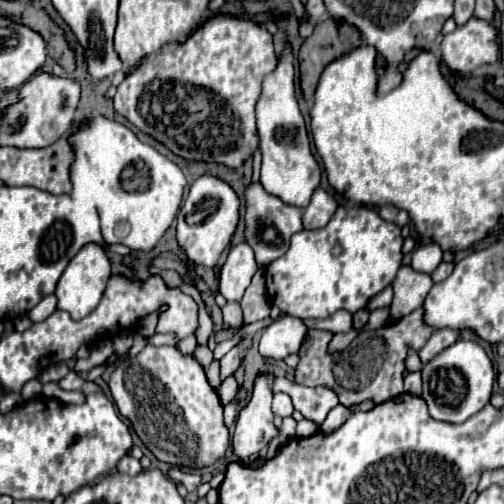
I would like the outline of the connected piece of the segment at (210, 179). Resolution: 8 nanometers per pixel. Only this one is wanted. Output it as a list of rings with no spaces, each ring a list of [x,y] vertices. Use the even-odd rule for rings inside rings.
[[[202,176],[198,178],[188,192],[188,198],[184,200],[180,212],[178,212],[178,244],[184,250],[184,254],[208,268],[212,268],[224,248],[230,244],[230,238],[238,226],[238,210],[240,210],[240,198],[232,190],[230,184],[216,176]]]

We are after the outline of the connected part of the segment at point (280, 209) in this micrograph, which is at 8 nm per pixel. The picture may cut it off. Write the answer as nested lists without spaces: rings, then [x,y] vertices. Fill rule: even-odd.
[[[260,184],[246,188],[246,242],[260,254],[286,254],[292,234],[304,230],[302,210],[284,204],[280,198],[268,194]]]

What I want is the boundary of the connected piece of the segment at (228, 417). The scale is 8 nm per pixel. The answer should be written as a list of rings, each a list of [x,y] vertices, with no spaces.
[[[240,390],[240,394],[238,394],[238,398],[234,400],[234,402],[230,402],[228,406],[224,406],[224,424],[232,430],[232,426],[234,426],[234,420],[236,420],[236,402],[240,400],[244,396],[244,390]]]

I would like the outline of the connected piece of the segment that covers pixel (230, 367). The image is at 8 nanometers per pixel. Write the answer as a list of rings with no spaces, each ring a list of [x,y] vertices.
[[[244,340],[244,346],[232,348],[232,350],[220,360],[220,380],[222,380],[222,382],[224,382],[226,378],[234,376],[234,372],[238,370],[238,366],[240,366],[240,362],[242,362],[242,358],[244,358],[248,346],[250,346],[250,342]]]

